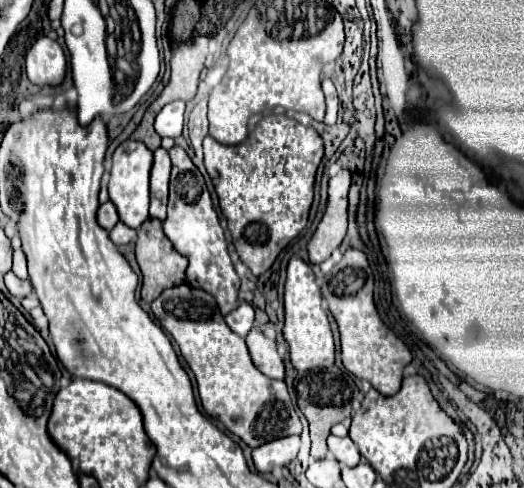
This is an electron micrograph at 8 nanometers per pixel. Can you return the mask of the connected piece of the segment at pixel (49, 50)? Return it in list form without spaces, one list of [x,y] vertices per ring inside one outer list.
[[[39,37],[25,55],[25,71],[35,85],[59,85],[65,69],[65,53],[59,43],[49,37]]]

